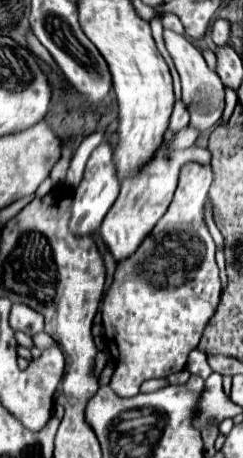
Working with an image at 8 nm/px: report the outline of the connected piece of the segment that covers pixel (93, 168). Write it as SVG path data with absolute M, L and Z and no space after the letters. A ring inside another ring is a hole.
M102 143L100 147L94 149L94 153L88 159L84 179L78 185L74 193L74 203L72 203L72 217L70 217L70 229L76 235L90 235L96 233L104 215L108 209L114 205L118 193L120 193L120 179L116 177L116 167L114 167L114 157L112 157L112 145Z

